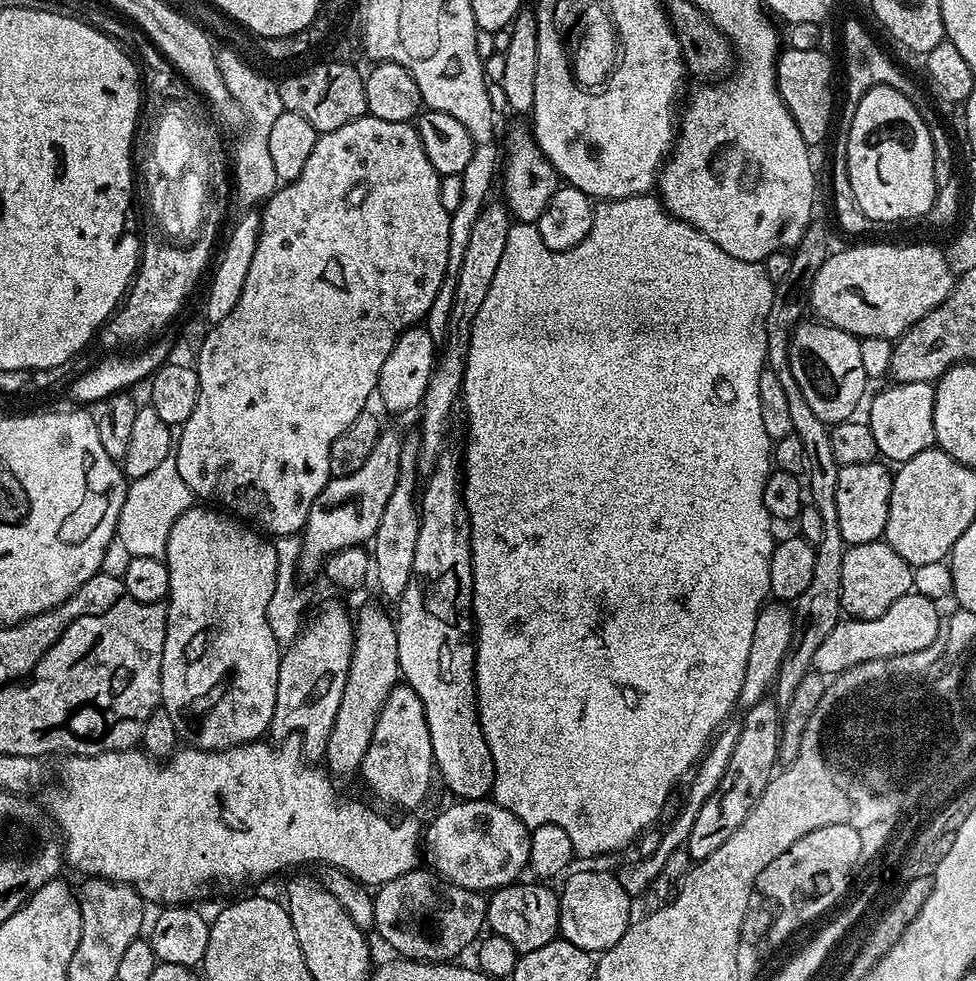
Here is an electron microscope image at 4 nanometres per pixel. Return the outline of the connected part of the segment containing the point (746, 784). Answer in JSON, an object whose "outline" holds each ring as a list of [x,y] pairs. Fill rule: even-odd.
{"outline":[[[765,698],[754,707],[743,713],[740,720],[738,742],[734,746],[734,754],[730,754],[730,766],[726,766],[726,774],[722,774],[722,782],[718,782],[718,790],[706,798],[702,810],[698,810],[698,818],[694,822],[694,830],[690,830],[690,838],[686,852],[699,862],[710,858],[742,822],[746,822],[746,814],[754,810],[758,798],[762,798],[762,790],[772,781],[778,768],[776,755],[780,741],[781,709],[775,699]]]}

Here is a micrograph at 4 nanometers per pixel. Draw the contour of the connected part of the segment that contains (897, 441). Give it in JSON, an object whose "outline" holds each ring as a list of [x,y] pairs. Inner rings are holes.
{"outline":[[[926,382],[897,383],[892,387],[896,388],[884,388],[880,396],[873,398],[870,423],[877,453],[885,461],[903,462],[914,458],[914,454],[936,443],[934,434],[934,394],[936,390]]]}

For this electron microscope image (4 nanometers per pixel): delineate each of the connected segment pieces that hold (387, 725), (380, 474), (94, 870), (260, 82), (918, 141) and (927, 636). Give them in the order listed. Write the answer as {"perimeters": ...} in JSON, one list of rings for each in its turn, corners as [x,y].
{"perimeters":[[[[403,682],[390,690],[390,698],[378,714],[378,726],[374,726],[374,738],[366,750],[366,758],[360,764],[360,772],[368,783],[368,788],[380,800],[393,804],[396,808],[416,808],[428,796],[434,780],[434,761],[430,746],[430,726],[426,726],[426,710],[422,710],[422,698],[408,684]]],[[[388,430],[381,431],[378,442],[374,442],[374,450],[370,450],[370,458],[366,458],[366,462],[362,462],[354,474],[332,476],[322,494],[314,498],[314,506],[310,506],[302,533],[298,565],[301,573],[312,572],[315,568],[317,571],[333,552],[355,548],[373,539],[398,479],[399,454],[402,449],[400,442],[399,435],[395,436]]],[[[285,739],[281,748],[264,743],[235,744],[232,748],[219,750],[184,746],[173,752],[163,763],[143,750],[103,752],[97,756],[65,755],[64,765],[60,768],[60,785],[47,789],[48,804],[46,803],[49,817],[62,833],[63,859],[67,863],[69,860],[78,871],[85,872],[85,877],[112,880],[115,884],[129,884],[144,901],[152,903],[153,900],[156,906],[180,906],[185,902],[192,902],[195,896],[202,895],[211,884],[229,884],[232,888],[240,888],[243,884],[256,884],[275,872],[284,872],[287,868],[294,867],[295,864],[329,864],[346,870],[346,874],[350,874],[365,886],[379,886],[407,872],[417,871],[419,864],[416,863],[420,860],[420,852],[422,856],[422,824],[421,828],[416,820],[391,824],[386,817],[379,816],[374,809],[367,808],[364,804],[343,804],[336,797],[336,788],[332,785],[333,777],[323,767],[309,766],[301,745],[295,739]]],[[[222,48],[217,58],[226,88],[239,105],[241,113],[260,126],[256,132],[248,133],[237,146],[235,154],[232,154],[232,202],[240,208],[239,211],[245,212],[255,209],[279,187],[280,181],[275,173],[274,162],[271,161],[267,128],[284,112],[284,107],[278,83],[271,75],[268,77],[256,72],[228,48]]],[[[876,82],[857,102],[848,124],[848,141],[842,145],[854,202],[866,218],[884,224],[927,217],[938,187],[930,130],[910,98],[888,84]]],[[[915,590],[908,592],[882,618],[870,618],[869,620],[841,619],[822,641],[814,654],[812,668],[831,678],[837,672],[844,672],[847,668],[856,668],[859,664],[868,664],[872,660],[888,660],[892,656],[914,654],[930,646],[938,638],[942,629],[940,612],[937,601],[930,597],[924,597]]]]}

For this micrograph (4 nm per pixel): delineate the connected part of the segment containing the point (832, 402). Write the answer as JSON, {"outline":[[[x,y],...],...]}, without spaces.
{"outline":[[[815,318],[805,319],[792,331],[788,365],[807,405],[825,424],[840,424],[857,415],[856,407],[870,387],[866,370],[862,370],[862,350],[857,337]]]}

